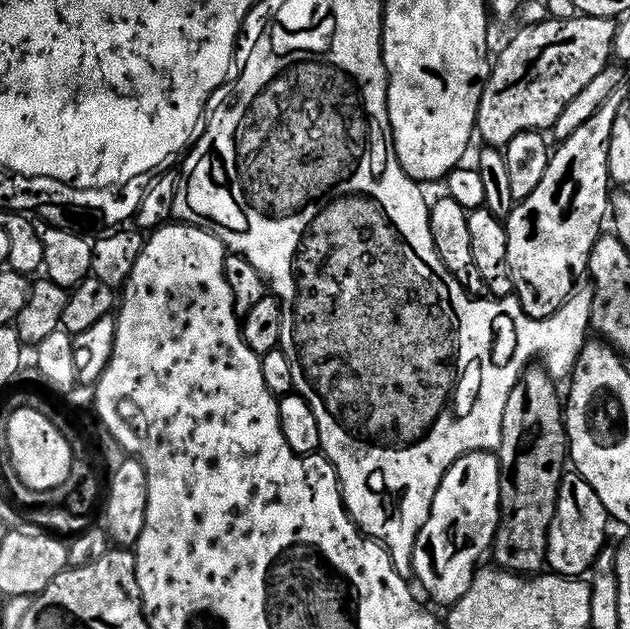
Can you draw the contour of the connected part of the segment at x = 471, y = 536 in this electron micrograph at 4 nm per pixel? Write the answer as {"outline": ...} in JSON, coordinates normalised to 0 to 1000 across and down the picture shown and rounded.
{"outline":[[[748,719],[702,760],[695,785],[689,785],[686,822],[673,831],[654,870],[651,903],[660,908],[670,933],[692,960],[716,963],[743,941],[763,901],[767,884],[776,882],[787,862],[794,835],[794,727],[778,719]]]}

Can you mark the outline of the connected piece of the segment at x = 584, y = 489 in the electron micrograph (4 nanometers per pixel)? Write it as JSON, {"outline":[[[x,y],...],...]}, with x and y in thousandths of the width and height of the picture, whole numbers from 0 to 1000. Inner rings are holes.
{"outline":[[[897,754],[889,768],[883,816],[870,844],[868,901],[881,914],[921,919],[940,903],[965,859],[968,822],[956,804],[956,792],[917,754]]]}

